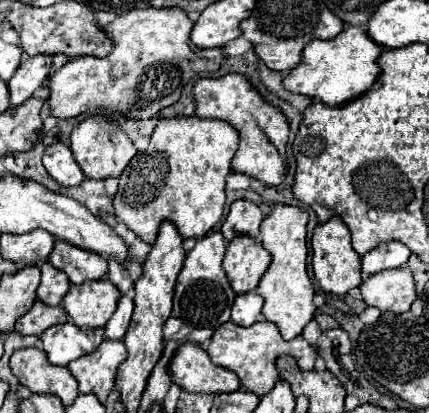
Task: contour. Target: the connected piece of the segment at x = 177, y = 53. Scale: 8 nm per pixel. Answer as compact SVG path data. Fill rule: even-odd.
M145 8L145 10L129 10L121 16L117 16L111 24L103 28L103 32L113 42L113 52L105 58L91 58L81 56L69 60L63 68L53 72L47 80L49 88L49 110L55 118L75 118L85 112L97 112L97 110L111 110L121 112L129 120L149 120L157 116L163 108L175 104L179 100L179 90L187 84L187 80L199 76L217 72L223 62L221 48L213 50L199 50L189 42L189 32L193 28L193 22L187 18L187 14L181 8Z

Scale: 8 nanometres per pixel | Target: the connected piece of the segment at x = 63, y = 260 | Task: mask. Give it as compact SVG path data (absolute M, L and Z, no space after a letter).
M63 240L55 242L49 254L49 262L55 264L55 268L59 268L61 272L65 272L71 284L101 280L107 272L107 260L95 256L95 252L75 248Z

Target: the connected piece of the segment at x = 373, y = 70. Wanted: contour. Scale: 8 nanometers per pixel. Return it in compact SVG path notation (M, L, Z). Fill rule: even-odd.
M355 26L343 30L331 40L311 40L303 48L299 66L289 70L289 74L283 78L283 88L293 94L319 98L329 106L341 106L343 102L361 96L373 84L375 76L379 76L379 54L379 46L371 44L371 40L367 40L367 32Z

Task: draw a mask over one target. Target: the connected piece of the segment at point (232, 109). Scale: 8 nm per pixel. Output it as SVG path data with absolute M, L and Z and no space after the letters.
M227 74L221 78L201 78L195 88L195 116L219 118L239 132L239 148L231 160L231 170L253 176L269 186L279 186L285 178L285 146L289 138L287 118L267 104L243 74Z

